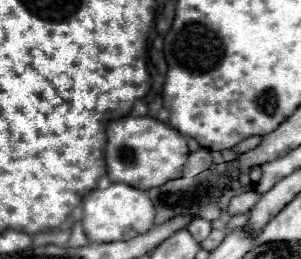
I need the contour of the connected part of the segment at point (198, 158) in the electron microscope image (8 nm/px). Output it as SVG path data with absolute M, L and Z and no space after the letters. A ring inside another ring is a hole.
M200 148L196 152L190 152L186 164L184 164L184 176L196 176L212 166L212 156L208 148Z

